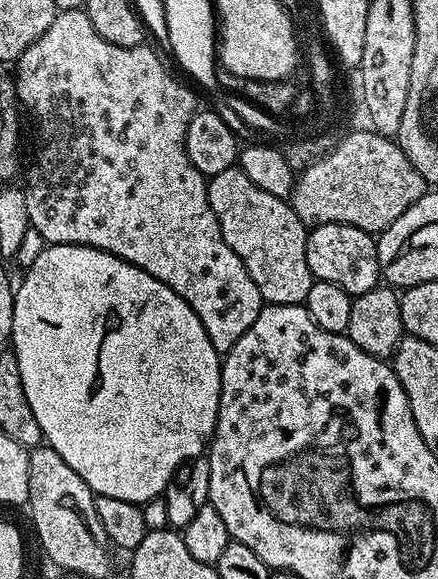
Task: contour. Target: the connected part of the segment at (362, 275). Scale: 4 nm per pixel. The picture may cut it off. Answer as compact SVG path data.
M324 224L313 227L306 242L306 262L315 279L334 282L334 286L342 286L342 290L349 292L353 298L366 294L371 288L377 287L382 280L373 233L363 232L352 225Z

